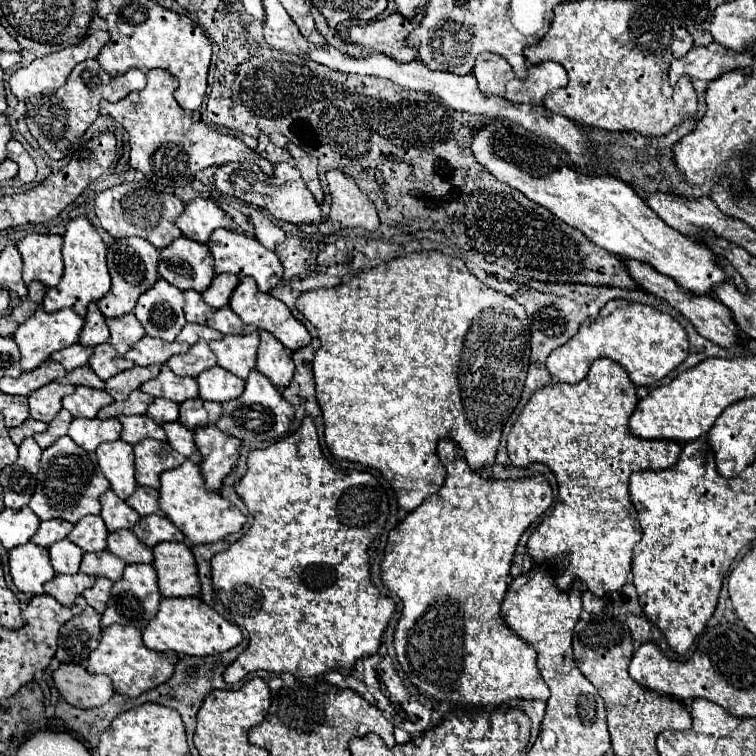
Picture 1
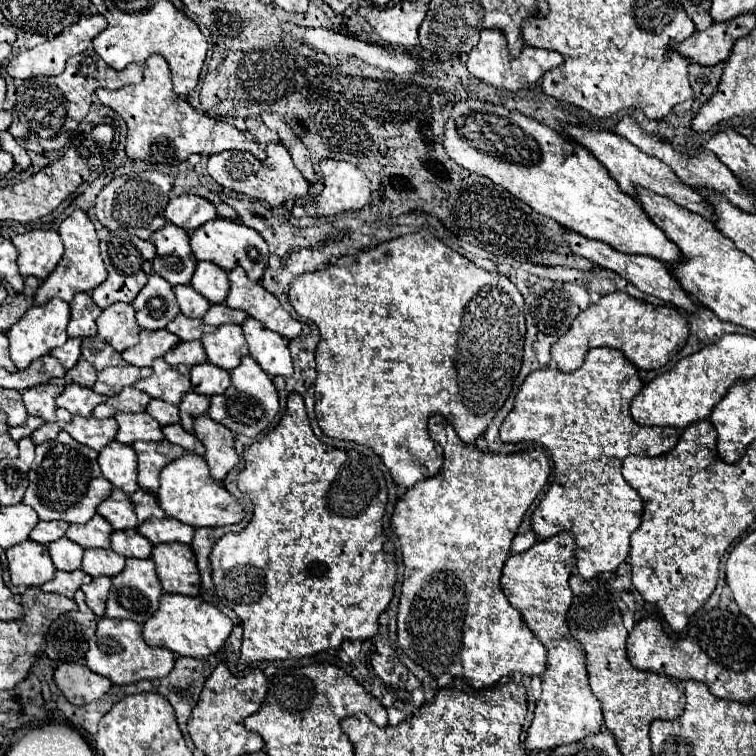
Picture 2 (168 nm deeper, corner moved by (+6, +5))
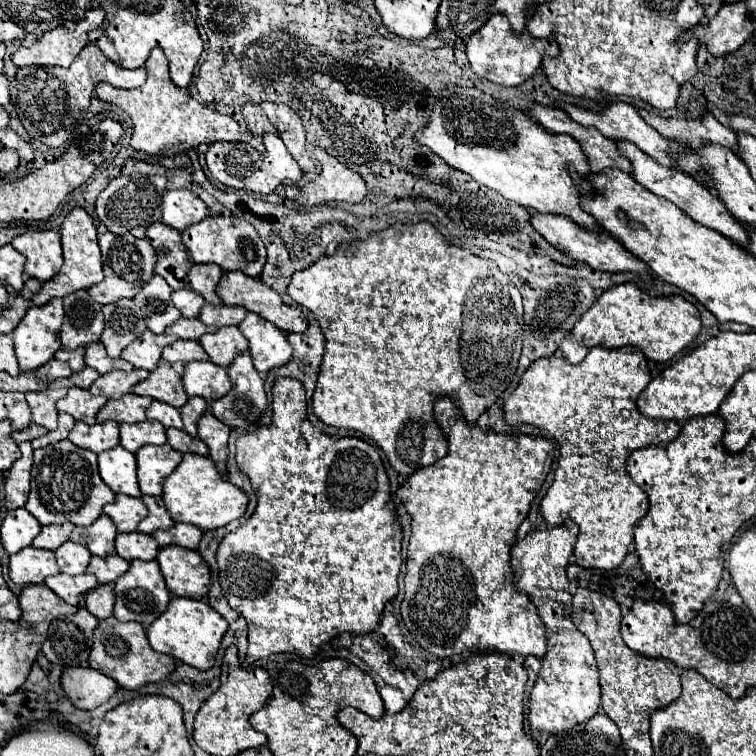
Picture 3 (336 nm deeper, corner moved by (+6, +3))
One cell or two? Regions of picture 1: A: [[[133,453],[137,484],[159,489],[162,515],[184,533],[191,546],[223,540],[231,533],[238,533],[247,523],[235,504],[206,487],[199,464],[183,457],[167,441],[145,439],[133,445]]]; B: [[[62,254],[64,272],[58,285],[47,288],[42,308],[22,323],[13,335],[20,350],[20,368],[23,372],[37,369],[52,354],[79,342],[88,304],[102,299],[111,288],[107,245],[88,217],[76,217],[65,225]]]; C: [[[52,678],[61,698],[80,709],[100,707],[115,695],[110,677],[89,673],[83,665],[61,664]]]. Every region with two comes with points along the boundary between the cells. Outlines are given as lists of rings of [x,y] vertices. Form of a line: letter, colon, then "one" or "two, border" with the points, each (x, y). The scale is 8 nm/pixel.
A: two, border (186, 460), (173, 468), (169, 468), (159, 476), (159, 488)
B: two, border (42, 308), (52, 312), (59, 308), (71, 307), (83, 318)
C: one

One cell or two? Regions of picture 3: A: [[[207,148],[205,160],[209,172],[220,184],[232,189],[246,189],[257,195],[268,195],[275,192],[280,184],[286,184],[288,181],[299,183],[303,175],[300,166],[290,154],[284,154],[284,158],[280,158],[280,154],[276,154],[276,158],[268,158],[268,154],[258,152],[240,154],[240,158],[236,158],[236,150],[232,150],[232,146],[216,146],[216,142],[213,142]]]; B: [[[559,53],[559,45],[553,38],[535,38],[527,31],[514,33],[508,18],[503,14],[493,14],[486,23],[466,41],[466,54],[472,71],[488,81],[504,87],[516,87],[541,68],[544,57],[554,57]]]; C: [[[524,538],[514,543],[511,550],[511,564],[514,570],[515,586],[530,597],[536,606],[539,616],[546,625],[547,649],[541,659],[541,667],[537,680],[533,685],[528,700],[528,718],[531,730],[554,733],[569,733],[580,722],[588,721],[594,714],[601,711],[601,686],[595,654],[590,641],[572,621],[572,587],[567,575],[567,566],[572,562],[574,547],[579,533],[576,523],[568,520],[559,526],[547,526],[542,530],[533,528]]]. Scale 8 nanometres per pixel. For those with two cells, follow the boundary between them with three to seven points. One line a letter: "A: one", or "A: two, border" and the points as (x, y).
A: one
B: one
C: one

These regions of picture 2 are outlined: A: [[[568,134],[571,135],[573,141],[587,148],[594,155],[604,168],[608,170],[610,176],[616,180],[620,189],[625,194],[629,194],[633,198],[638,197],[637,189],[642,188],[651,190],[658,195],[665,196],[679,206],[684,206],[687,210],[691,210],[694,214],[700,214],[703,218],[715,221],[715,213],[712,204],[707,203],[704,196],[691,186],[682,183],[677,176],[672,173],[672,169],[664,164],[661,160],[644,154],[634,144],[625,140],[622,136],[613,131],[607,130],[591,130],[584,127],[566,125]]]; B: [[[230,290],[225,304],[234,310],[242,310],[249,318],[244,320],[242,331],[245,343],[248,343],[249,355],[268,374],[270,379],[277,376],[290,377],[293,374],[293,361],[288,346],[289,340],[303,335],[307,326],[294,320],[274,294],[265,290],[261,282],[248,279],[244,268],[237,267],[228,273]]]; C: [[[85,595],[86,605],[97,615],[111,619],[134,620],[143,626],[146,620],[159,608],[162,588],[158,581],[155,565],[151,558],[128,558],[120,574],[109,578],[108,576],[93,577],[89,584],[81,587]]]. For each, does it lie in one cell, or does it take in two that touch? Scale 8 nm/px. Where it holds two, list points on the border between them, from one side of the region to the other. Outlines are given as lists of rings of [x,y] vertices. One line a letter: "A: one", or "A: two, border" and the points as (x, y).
A: one
B: two, border (249, 317), (257, 319), (288, 341)
C: two, border (111, 579), (107, 598), (103, 616)

